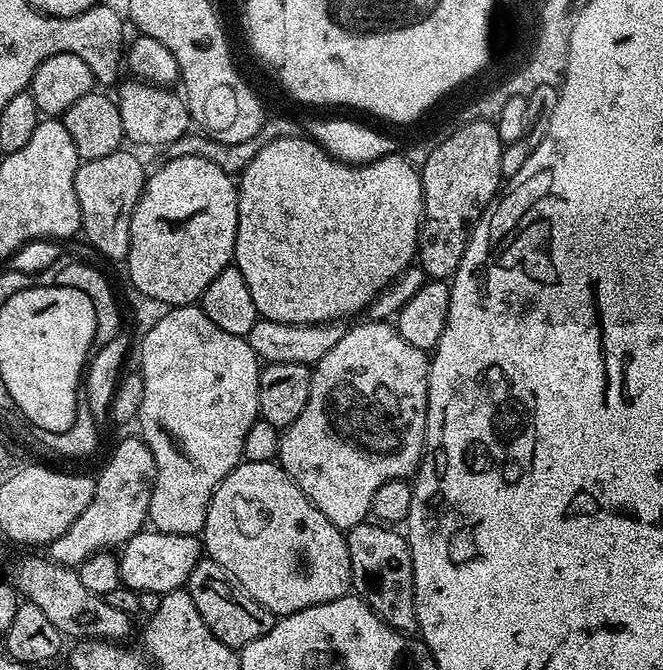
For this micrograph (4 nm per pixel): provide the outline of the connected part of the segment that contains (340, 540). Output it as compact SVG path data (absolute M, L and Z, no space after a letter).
M244 460L237 464L234 470L230 470L230 474L226 474L226 478L222 478L220 485L213 490L212 497L208 503L208 513L206 514L206 522L202 533L202 548L214 562L218 562L218 566L222 566L228 571L229 576L244 591L250 594L250 598L254 598L262 606L266 606L266 610L270 610L277 617L288 616L292 612L301 612L310 606L318 606L322 602L334 602L338 598L349 595L352 588L352 571L350 570L350 550L348 549L347 535L338 526L334 526L334 522L330 522L330 518L326 518L326 514L322 514L322 510L318 510L313 506L310 498L306 498L306 494L302 494L302 490L296 482L291 480L284 473L279 463L276 462L250 462L249 460Z

